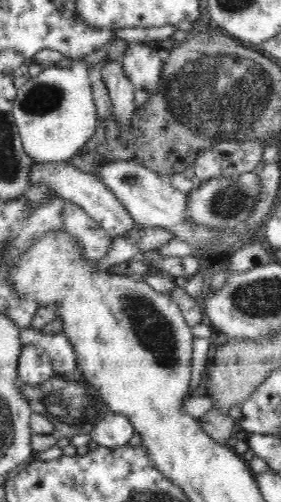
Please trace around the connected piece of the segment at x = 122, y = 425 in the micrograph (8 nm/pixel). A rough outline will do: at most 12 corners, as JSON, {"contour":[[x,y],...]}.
{"contour":[[108,413],[88,434],[110,449],[136,440],[129,419]]}

